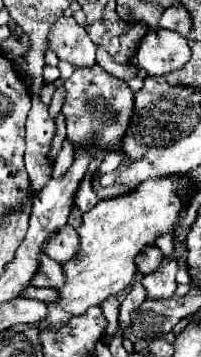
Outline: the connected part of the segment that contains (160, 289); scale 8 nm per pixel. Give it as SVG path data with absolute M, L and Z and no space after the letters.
M175 239L175 247L177 247L177 255L165 257L165 265L161 267L161 273L145 275L143 287L147 289L147 299L171 299L175 295L177 289L175 273L177 273L177 261L183 255L183 245Z

